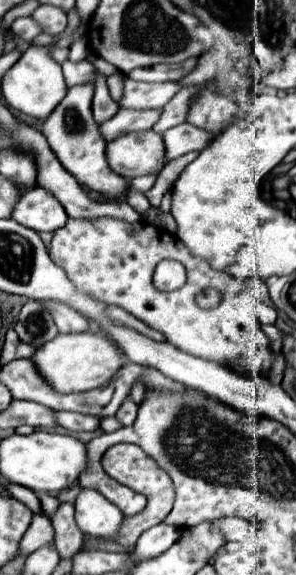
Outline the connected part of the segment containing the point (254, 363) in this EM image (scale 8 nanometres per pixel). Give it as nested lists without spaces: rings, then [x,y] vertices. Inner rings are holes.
[[[107,216],[95,220],[69,218],[63,228],[55,230],[49,254],[77,288],[97,296],[97,300],[105,304],[125,308],[147,326],[163,332],[173,346],[219,364],[227,362],[229,368],[247,370],[253,376],[269,374],[269,338],[263,334],[257,316],[249,312],[249,306],[255,306],[257,300],[253,302],[253,296],[241,280],[213,270],[203,258],[193,256],[177,236],[167,236],[163,228],[155,228],[147,222],[129,224]],[[165,258],[179,260],[187,268],[187,282],[177,292],[159,292],[151,282],[155,266]],[[205,288],[217,288],[221,292],[219,306],[203,310],[195,304],[195,294]]]

